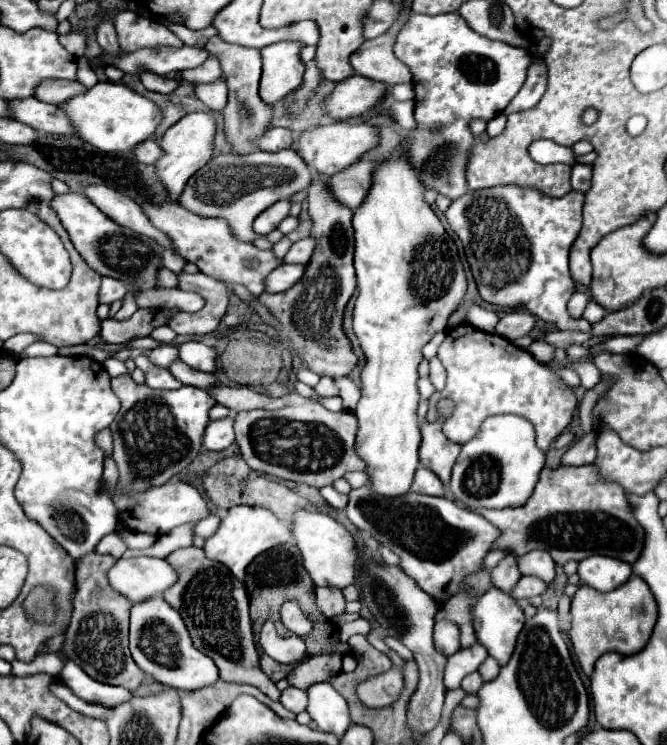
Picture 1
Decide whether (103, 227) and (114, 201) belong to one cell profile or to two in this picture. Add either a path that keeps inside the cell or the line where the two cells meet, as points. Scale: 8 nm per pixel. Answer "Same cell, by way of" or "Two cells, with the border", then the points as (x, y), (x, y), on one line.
Two cells, with the border (83, 193), (106, 217), (115, 221), (119, 226), (132, 230), (139, 236), (152, 238), (161, 250)

